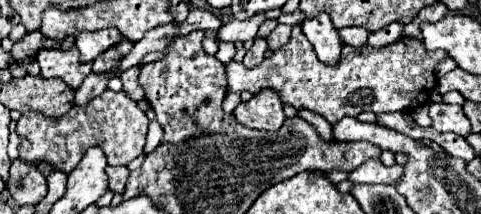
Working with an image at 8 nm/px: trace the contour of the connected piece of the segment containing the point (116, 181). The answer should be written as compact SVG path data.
M107 166L105 168L107 176L109 176L109 188L113 192L123 192L127 180L129 180L129 168L127 166Z

